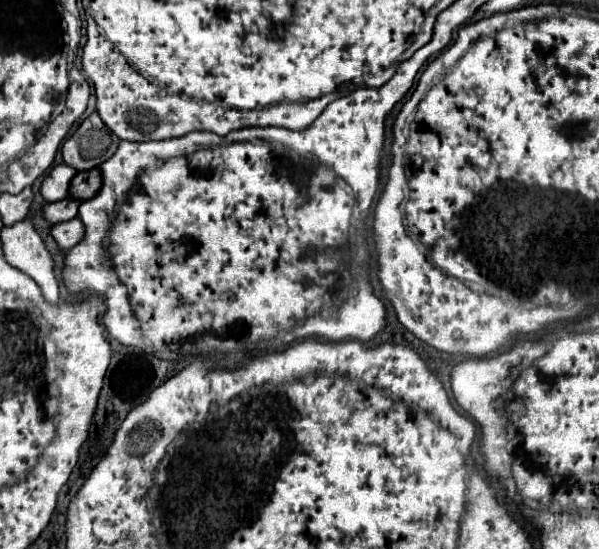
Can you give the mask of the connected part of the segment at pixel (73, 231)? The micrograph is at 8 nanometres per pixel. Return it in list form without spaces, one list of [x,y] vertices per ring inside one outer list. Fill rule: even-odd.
[[[78,217],[70,219],[70,221],[64,221],[64,223],[58,223],[58,225],[52,227],[52,237],[60,245],[60,249],[68,251],[74,245],[78,245],[78,241],[82,241],[84,225],[82,225],[82,221]]]

